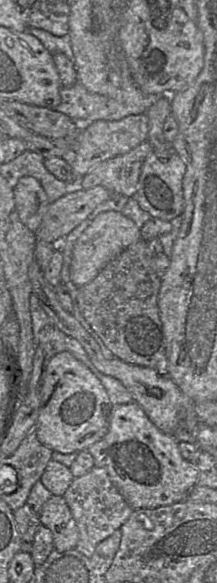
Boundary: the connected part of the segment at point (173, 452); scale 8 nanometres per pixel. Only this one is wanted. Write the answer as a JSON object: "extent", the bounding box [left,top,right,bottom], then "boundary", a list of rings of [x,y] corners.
{"extent":[103,401,198,510],"boundary":[[[134,401],[111,405],[109,426],[103,439],[107,443],[103,466],[133,510],[181,502],[197,485],[198,470],[181,456],[179,442],[173,435],[160,431]]]}

